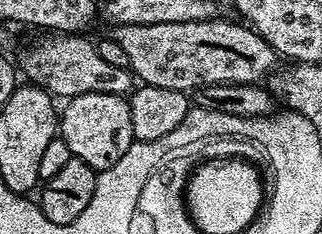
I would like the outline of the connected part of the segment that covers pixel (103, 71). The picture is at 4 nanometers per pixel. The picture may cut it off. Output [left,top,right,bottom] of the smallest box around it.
[21,35,135,99]

